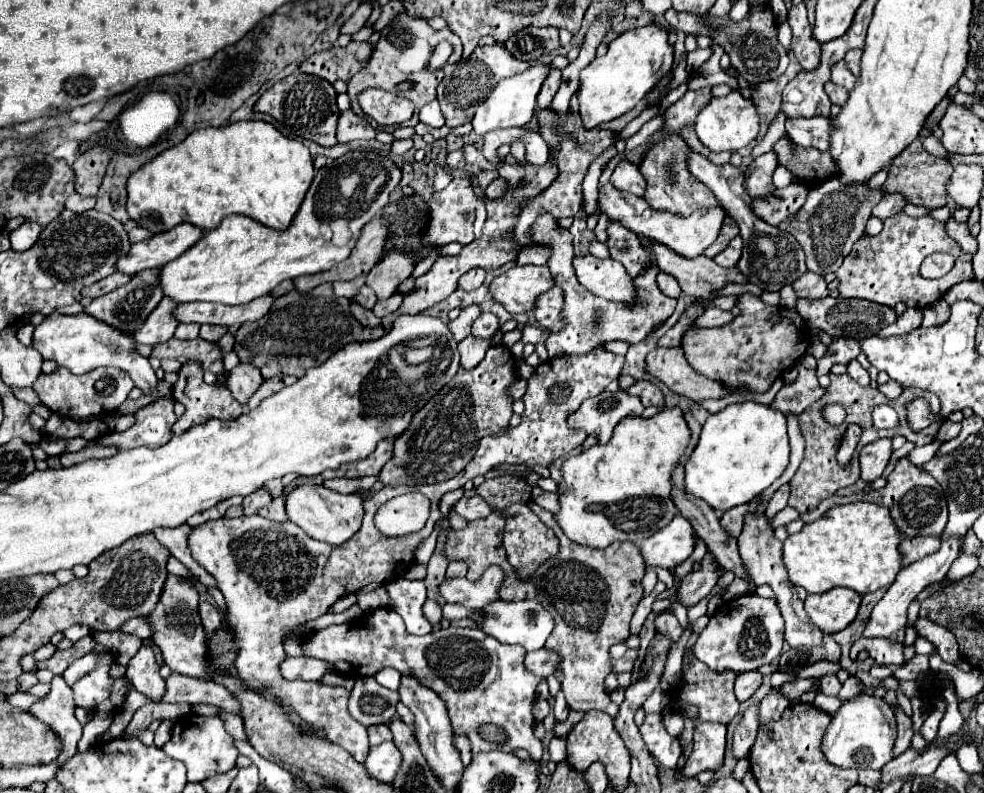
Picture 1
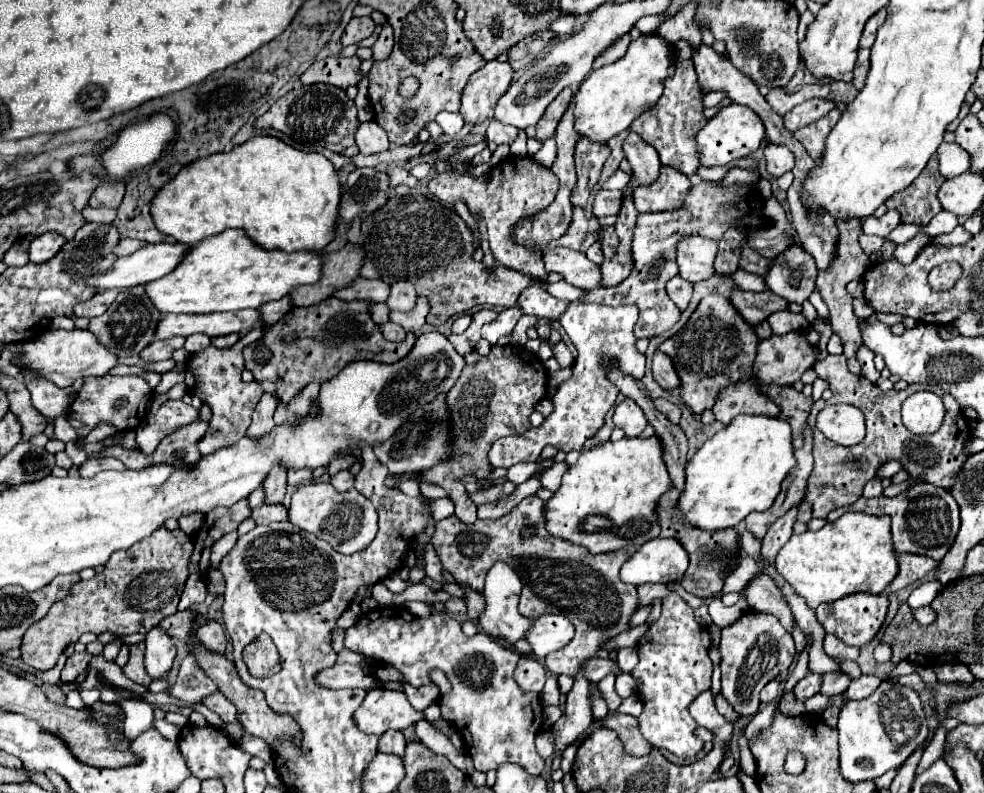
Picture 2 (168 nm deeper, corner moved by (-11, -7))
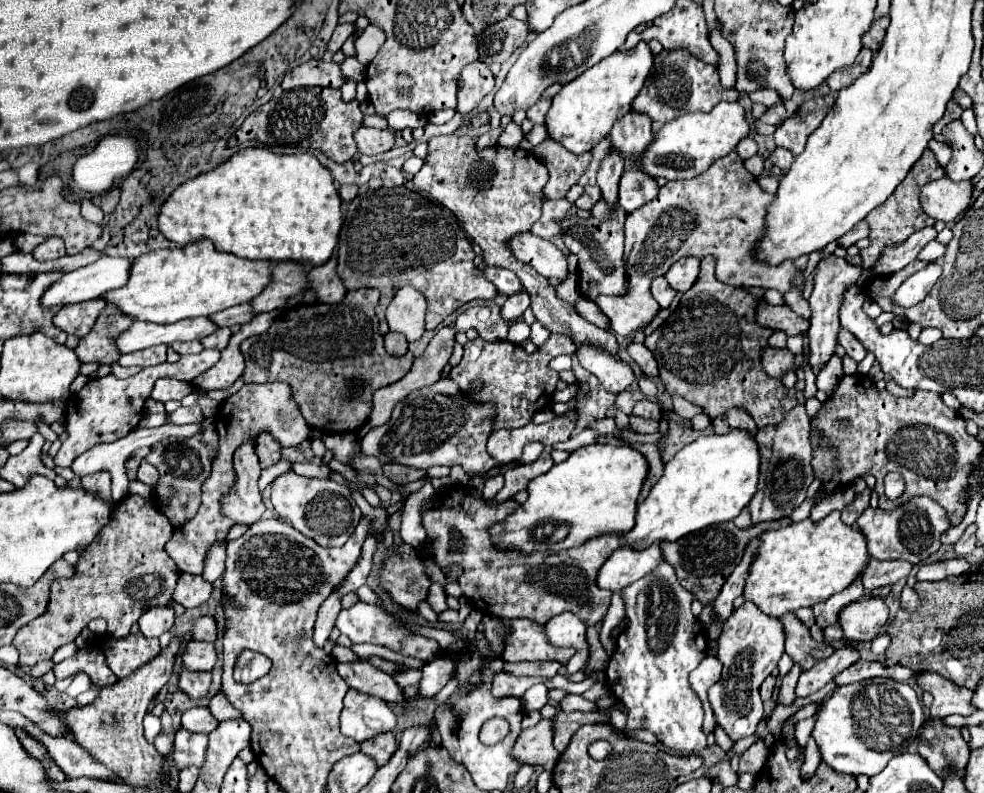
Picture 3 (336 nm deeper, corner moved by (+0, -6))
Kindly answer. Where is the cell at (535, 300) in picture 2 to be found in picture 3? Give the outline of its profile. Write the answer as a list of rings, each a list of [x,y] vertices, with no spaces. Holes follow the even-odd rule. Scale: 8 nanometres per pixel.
[[[485,267],[485,277],[503,295],[517,295],[517,291],[525,291],[525,287],[521,287],[521,281],[513,271],[507,271],[501,267]]]

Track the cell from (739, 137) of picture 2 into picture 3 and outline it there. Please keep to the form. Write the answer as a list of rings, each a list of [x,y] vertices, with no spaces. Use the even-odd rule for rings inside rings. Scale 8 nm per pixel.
[[[717,103],[709,113],[687,113],[667,123],[651,147],[641,157],[631,157],[643,163],[643,171],[651,177],[665,179],[691,179],[707,171],[717,159],[737,149],[741,139],[749,137],[749,123],[745,109],[739,103]]]

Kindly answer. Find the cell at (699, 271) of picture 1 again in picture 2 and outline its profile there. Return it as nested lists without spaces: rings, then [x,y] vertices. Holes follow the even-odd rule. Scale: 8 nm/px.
[[[736,290],[732,294],[732,304],[734,308],[744,316],[746,322],[750,322],[752,326],[764,322],[770,314],[780,312],[780,310],[788,310],[790,302],[784,300],[782,296],[776,296],[774,292],[766,290],[766,292],[744,292],[744,290]]]

